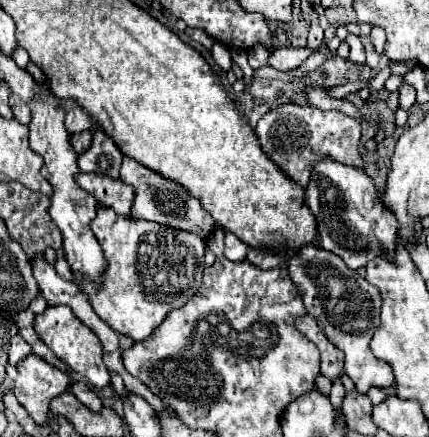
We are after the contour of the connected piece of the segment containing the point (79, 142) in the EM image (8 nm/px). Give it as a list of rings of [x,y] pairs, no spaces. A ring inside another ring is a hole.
[[[83,131],[83,133],[71,135],[71,145],[73,145],[75,153],[83,153],[91,145],[91,133],[89,131]]]

